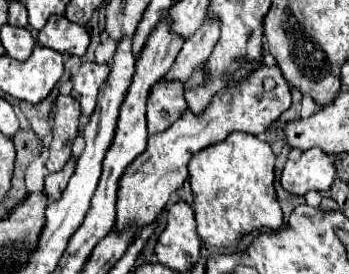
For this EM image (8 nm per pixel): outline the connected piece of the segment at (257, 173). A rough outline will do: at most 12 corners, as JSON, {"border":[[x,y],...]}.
{"border":[[233,132],[189,162],[197,232],[283,224],[275,154]]}

